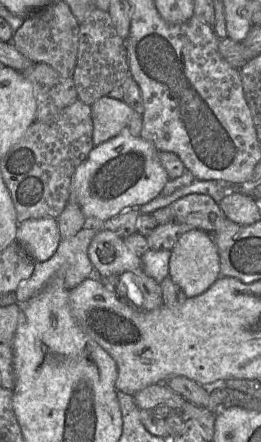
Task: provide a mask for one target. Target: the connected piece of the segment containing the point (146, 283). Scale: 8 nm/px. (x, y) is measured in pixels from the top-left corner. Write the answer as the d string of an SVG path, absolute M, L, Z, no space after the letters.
M137 269L137 270L134 270L133 272L126 271L123 274L121 274L120 276L113 276L113 277L109 277L109 278L104 278L104 279L101 279L101 281L105 286L109 287L112 290L115 290L115 286L119 282L124 283L126 286L128 286L130 283L134 282L135 285L141 291L142 296L143 296L142 306L139 307L138 305L136 305L136 307L140 308L144 311L154 310L154 309L160 307L163 304L162 289L161 289L160 284L158 282L156 282L153 278L148 276L144 272L143 269Z

